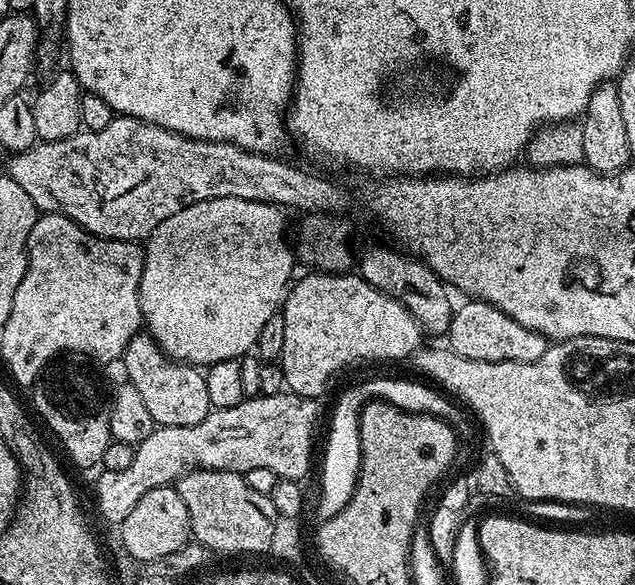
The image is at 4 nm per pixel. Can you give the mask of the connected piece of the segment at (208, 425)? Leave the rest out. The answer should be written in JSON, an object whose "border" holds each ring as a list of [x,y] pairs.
{"border":[[[283,392],[279,395],[249,395],[235,407],[213,409],[199,423],[191,427],[155,427],[147,439],[135,446],[131,467],[123,471],[105,469],[97,481],[97,509],[113,524],[120,526],[131,507],[155,487],[173,485],[177,478],[193,469],[218,469],[232,473],[245,474],[255,467],[267,467],[275,471],[282,481],[304,482],[309,473],[309,464],[313,461],[313,436],[317,433],[317,404],[312,397],[301,397],[297,393]]]}

